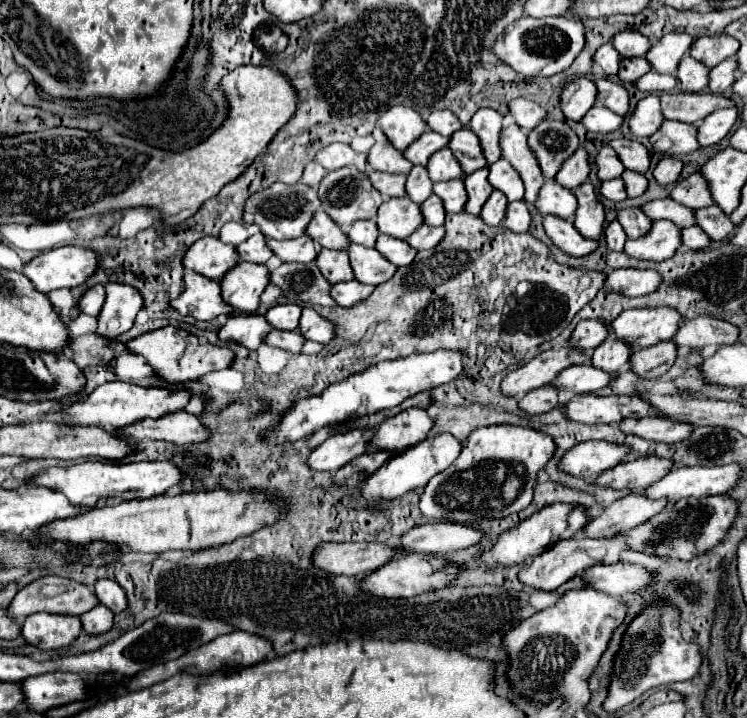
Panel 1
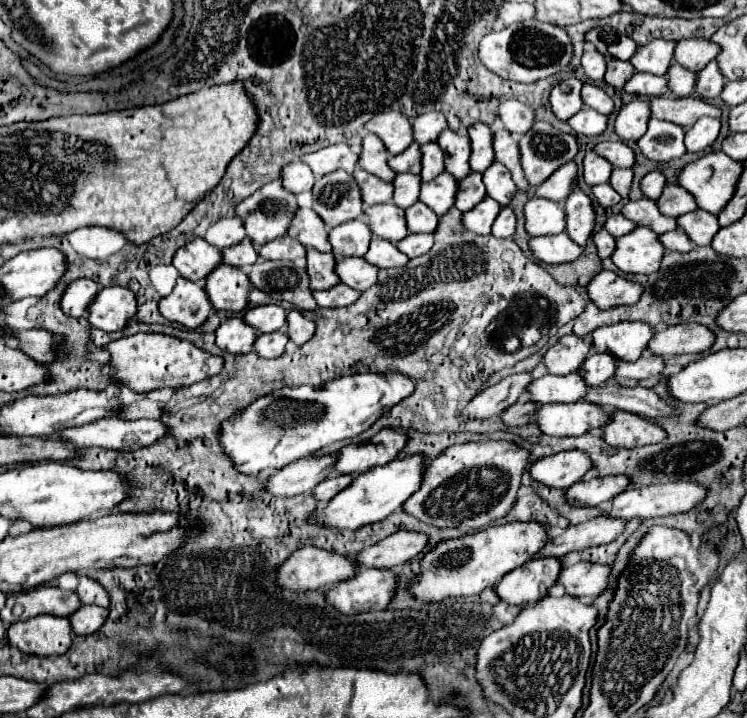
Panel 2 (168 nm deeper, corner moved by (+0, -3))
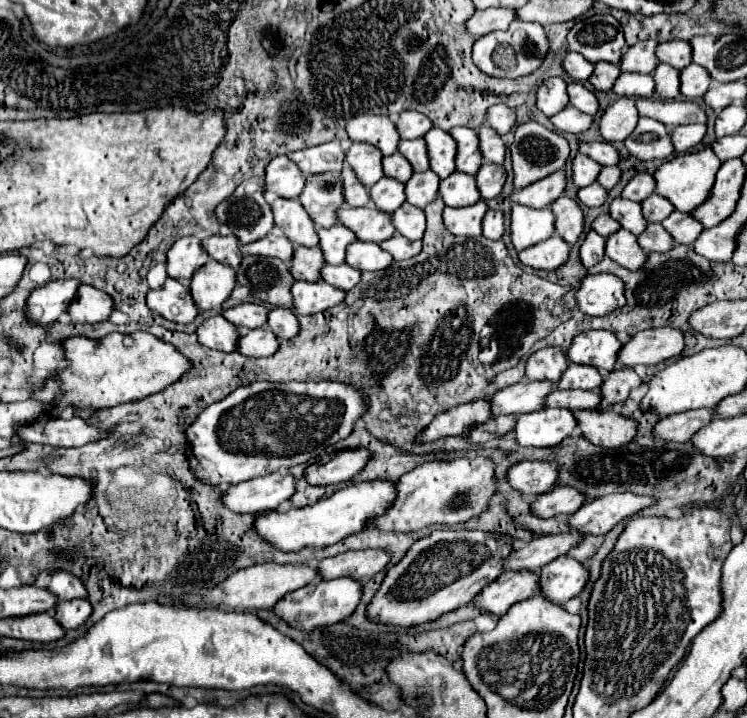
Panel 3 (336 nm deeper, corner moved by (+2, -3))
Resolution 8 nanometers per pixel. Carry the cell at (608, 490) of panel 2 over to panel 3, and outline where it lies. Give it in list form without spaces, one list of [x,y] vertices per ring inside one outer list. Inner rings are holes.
[[[557,486],[547,494],[539,494],[537,500],[533,502],[533,512],[541,518],[553,518],[553,516],[569,516],[575,514],[589,498],[571,488],[571,486]]]

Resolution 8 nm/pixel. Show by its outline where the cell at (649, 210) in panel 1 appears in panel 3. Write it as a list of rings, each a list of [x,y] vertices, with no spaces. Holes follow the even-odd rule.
[[[615,198],[615,200],[611,202],[609,214],[611,214],[619,224],[623,224],[625,230],[633,232],[635,236],[639,236],[639,234],[647,228],[647,224],[649,224],[649,222],[645,220],[643,212],[641,212],[641,204],[639,204],[639,202],[631,202],[631,200],[627,200],[627,198]]]

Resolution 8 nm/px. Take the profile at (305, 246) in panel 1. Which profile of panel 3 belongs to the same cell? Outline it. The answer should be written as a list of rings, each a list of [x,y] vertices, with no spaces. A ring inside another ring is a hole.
[[[274,226],[269,236],[265,236],[263,240],[245,244],[241,248],[241,252],[243,252],[243,256],[257,254],[257,256],[273,256],[273,258],[279,258],[283,262],[291,262],[295,246],[293,246],[291,240],[285,238],[284,233],[279,227]]]

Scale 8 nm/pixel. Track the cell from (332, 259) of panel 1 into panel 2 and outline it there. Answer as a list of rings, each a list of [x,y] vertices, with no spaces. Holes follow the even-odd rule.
[[[313,248],[307,250],[307,274],[311,280],[311,290],[327,290],[339,284],[335,274],[335,258],[329,252],[317,252]]]

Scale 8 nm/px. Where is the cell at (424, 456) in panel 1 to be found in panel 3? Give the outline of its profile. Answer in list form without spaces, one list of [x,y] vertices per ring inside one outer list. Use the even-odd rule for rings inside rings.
[[[369,480],[369,482],[357,482],[349,484],[343,490],[337,490],[329,498],[321,498],[313,506],[305,508],[291,508],[289,512],[265,512],[255,520],[255,530],[271,542],[275,548],[283,552],[291,550],[301,550],[305,546],[311,548],[321,548],[321,546],[331,546],[351,534],[359,534],[363,526],[375,518],[385,514],[391,504],[397,498],[397,482],[391,480]]]

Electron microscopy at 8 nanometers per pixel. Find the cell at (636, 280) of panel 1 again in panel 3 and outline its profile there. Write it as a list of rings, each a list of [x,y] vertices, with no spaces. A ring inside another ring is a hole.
[[[615,274],[585,276],[577,290],[577,306],[587,316],[605,316],[625,302],[623,282]]]

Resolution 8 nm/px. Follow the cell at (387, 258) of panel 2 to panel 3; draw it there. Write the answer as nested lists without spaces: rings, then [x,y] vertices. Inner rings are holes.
[[[355,240],[355,244],[351,244],[347,248],[347,260],[345,262],[353,268],[359,268],[361,272],[367,272],[367,270],[387,268],[393,262],[393,256],[389,252],[385,252],[379,244]]]

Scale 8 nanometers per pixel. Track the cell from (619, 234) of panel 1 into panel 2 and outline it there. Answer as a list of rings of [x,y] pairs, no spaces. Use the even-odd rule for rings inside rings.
[[[599,230],[593,234],[593,242],[597,246],[597,256],[603,260],[603,258],[609,258],[615,250],[615,238],[607,232],[607,230]]]

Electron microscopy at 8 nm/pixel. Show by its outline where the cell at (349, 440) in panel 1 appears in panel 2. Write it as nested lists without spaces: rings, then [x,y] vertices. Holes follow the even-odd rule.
[[[321,456],[321,458],[301,458],[285,468],[271,474],[265,482],[265,490],[273,496],[293,498],[299,494],[309,494],[313,486],[323,482],[335,466],[335,456]]]

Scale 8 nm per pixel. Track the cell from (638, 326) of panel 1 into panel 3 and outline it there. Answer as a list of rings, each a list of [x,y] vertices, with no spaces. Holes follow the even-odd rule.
[[[587,330],[573,338],[573,344],[567,352],[569,360],[575,364],[591,364],[595,368],[613,370],[617,366],[617,354],[623,348],[623,342],[615,332],[607,330]]]

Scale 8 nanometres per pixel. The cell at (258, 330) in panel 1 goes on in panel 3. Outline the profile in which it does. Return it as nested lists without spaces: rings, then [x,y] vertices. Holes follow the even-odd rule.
[[[221,314],[209,318],[197,328],[197,340],[211,350],[235,352],[239,338],[241,338],[239,330],[231,322],[227,322]]]

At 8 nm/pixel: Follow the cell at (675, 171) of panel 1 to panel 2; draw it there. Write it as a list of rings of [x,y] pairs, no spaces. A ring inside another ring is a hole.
[[[653,170],[653,172],[649,172],[649,174],[643,176],[643,180],[641,180],[639,186],[641,186],[641,192],[643,192],[645,198],[657,200],[661,196],[661,192],[663,192],[665,176],[659,170]]]

